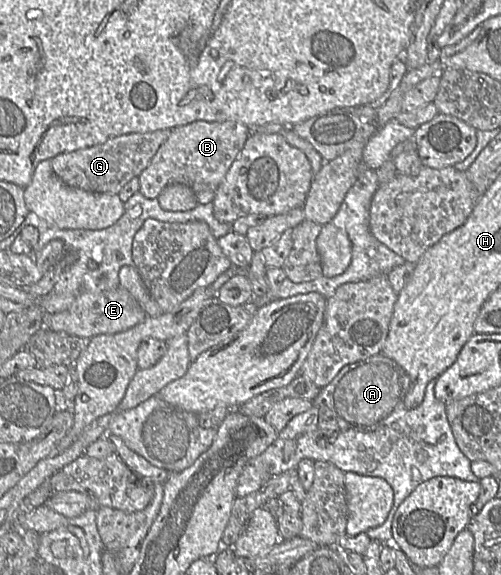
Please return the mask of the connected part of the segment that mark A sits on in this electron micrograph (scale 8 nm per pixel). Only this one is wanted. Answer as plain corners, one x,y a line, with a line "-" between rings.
378,353
348,364
328,385
320,389
309,410
294,416
278,432
276,440
247,464
253,465
261,472
277,476
294,470
302,459
310,459
330,462
343,472
384,479
393,489
393,507
382,525
367,530
365,534
381,544
394,546
391,531
393,516
403,500
418,485
438,476
479,482
479,478
471,470
471,460
457,446
447,419
447,405
435,397
434,387
435,379
428,383
423,402
416,408
408,409
405,406
405,395
410,388
410,379
395,361

